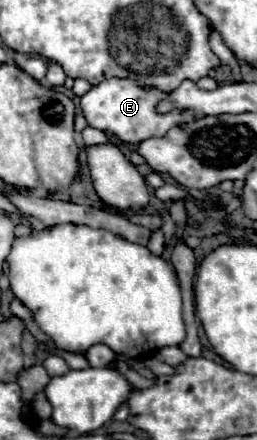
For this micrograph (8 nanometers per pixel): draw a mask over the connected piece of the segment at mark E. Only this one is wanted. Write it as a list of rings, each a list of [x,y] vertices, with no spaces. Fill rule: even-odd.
[[[113,77],[105,83],[91,87],[91,91],[81,97],[81,111],[83,111],[89,127],[111,133],[115,139],[119,139],[123,143],[141,143],[149,137],[163,137],[175,125],[193,121],[193,117],[195,117],[193,111],[171,111],[165,115],[157,115],[155,105],[161,99],[165,99],[165,95],[167,93],[151,89],[151,87],[149,89],[137,87],[131,79]]]

